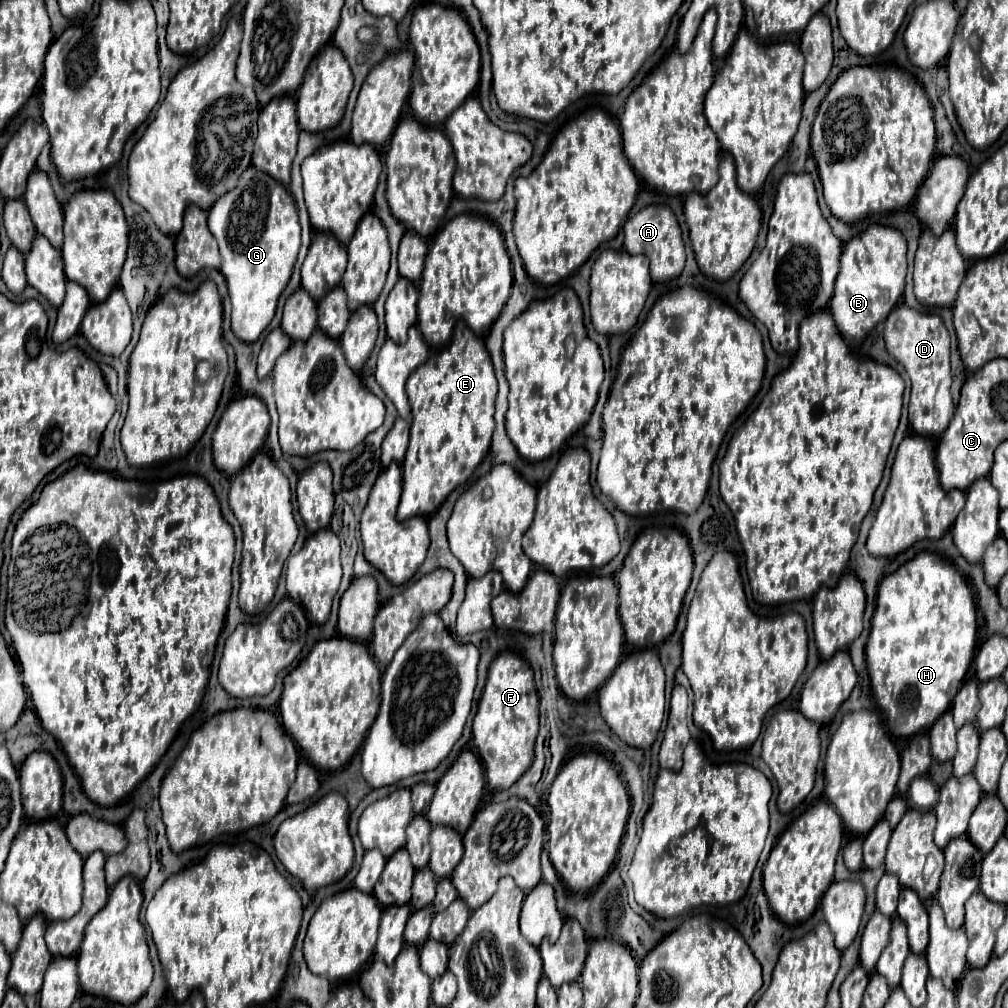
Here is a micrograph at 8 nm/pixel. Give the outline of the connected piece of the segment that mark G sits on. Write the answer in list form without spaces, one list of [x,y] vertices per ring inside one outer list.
[[[250,165],[240,175],[236,187],[224,193],[212,205],[212,209],[208,211],[208,227],[220,245],[220,257],[222,257],[220,271],[226,277],[228,293],[232,299],[232,331],[238,339],[254,343],[274,317],[278,297],[292,275],[294,261],[300,249],[300,223],[294,199],[284,185],[274,181],[268,173],[256,171],[256,167]]]

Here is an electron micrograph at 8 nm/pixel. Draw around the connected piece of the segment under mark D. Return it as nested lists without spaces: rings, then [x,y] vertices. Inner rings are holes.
[[[898,305],[884,321],[884,339],[888,353],[900,361],[912,381],[910,391],[910,427],[920,435],[940,435],[952,415],[954,401],[950,395],[950,335],[938,315],[926,315],[906,305]]]

